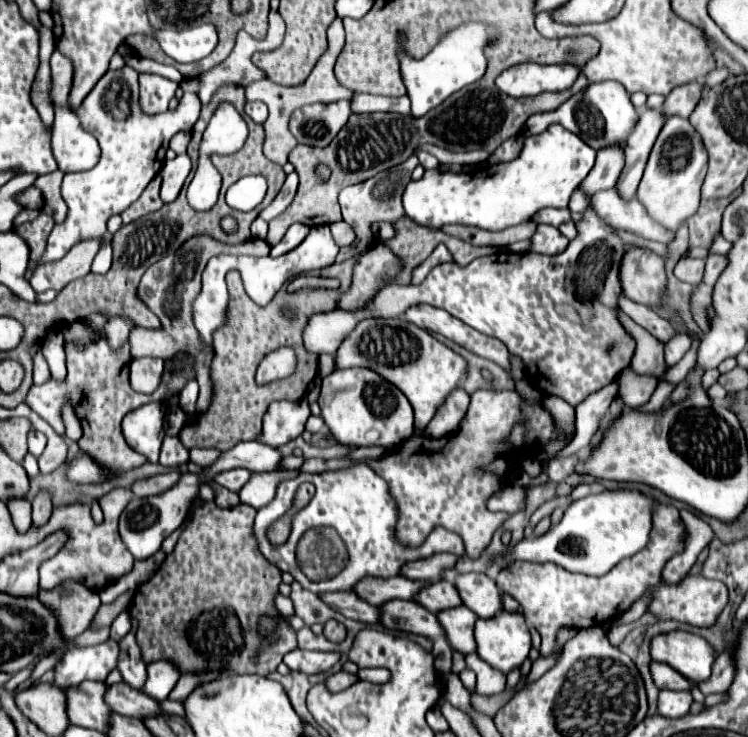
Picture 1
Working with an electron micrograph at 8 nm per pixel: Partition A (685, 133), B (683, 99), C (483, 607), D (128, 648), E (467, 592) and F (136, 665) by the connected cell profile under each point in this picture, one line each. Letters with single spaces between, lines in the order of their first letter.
A
B
C E
D F

